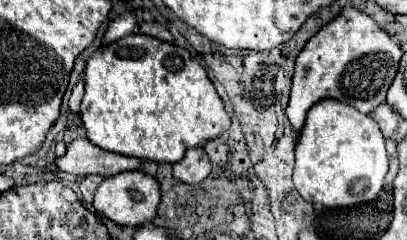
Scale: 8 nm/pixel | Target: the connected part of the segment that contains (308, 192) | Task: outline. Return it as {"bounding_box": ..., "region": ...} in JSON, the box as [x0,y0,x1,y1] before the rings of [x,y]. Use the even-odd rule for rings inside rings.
{"bounding_box":[294,100,388,208],"region":[[[320,100],[310,108],[296,142],[294,186],[304,200],[326,208],[370,202],[384,186],[388,154],[376,120],[338,100]]]}

